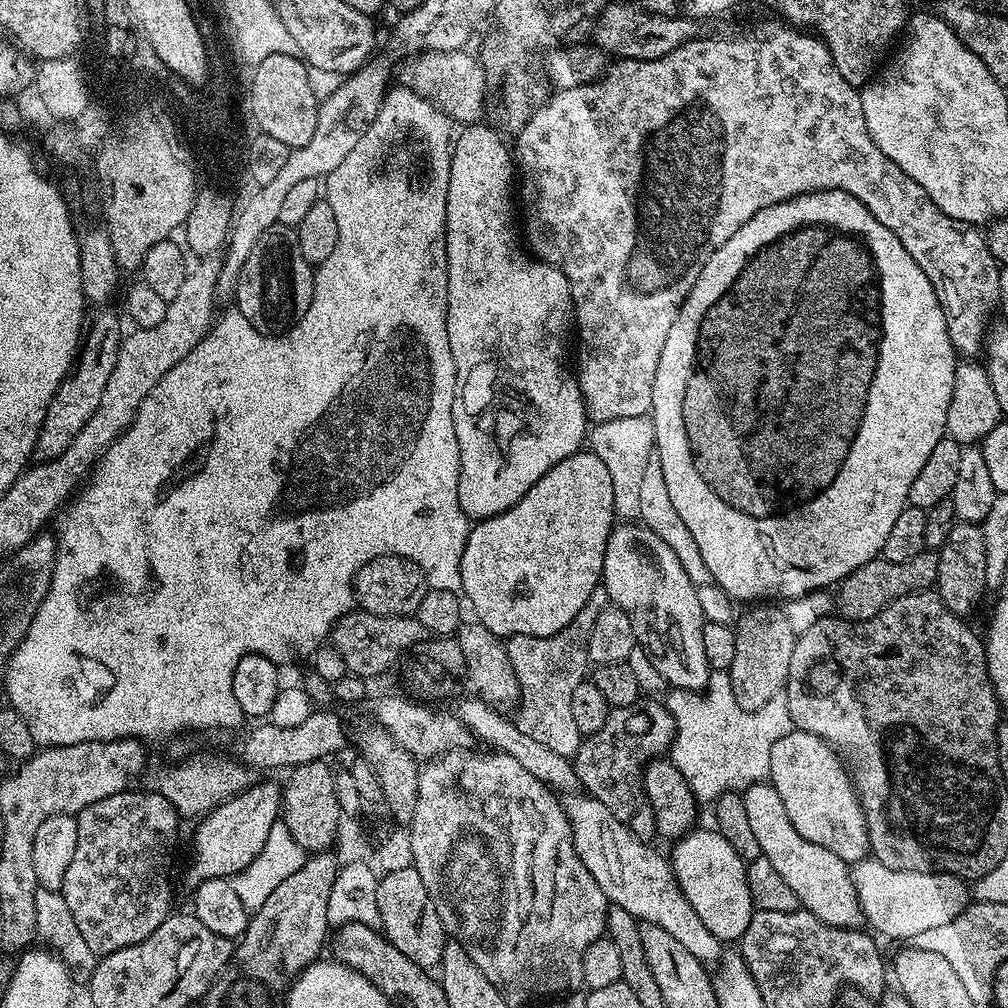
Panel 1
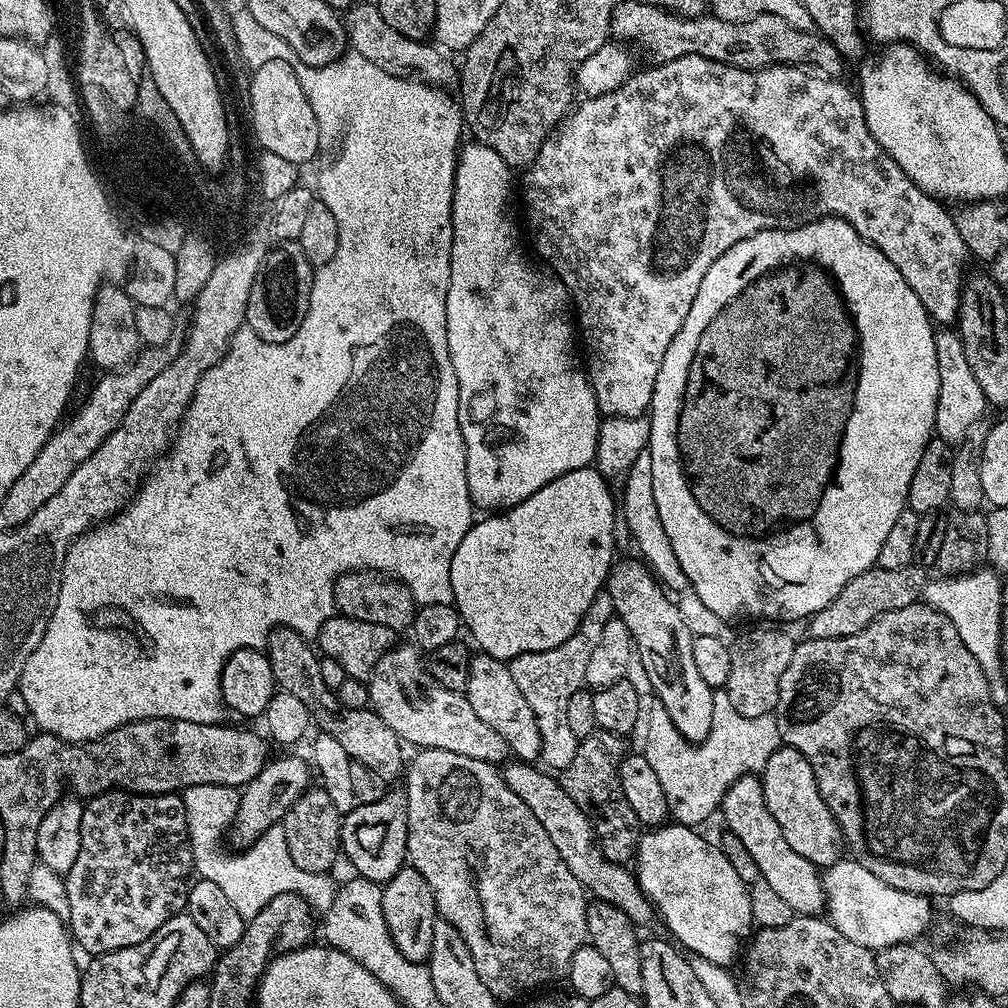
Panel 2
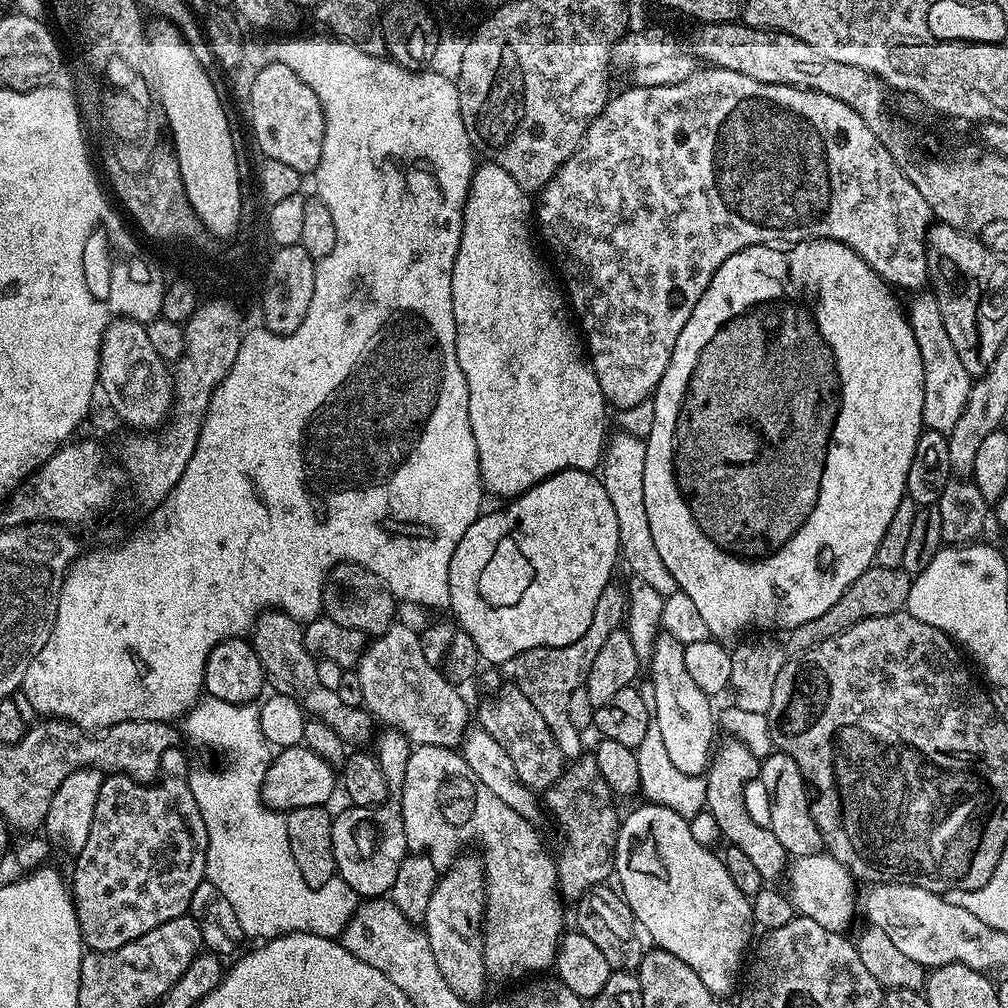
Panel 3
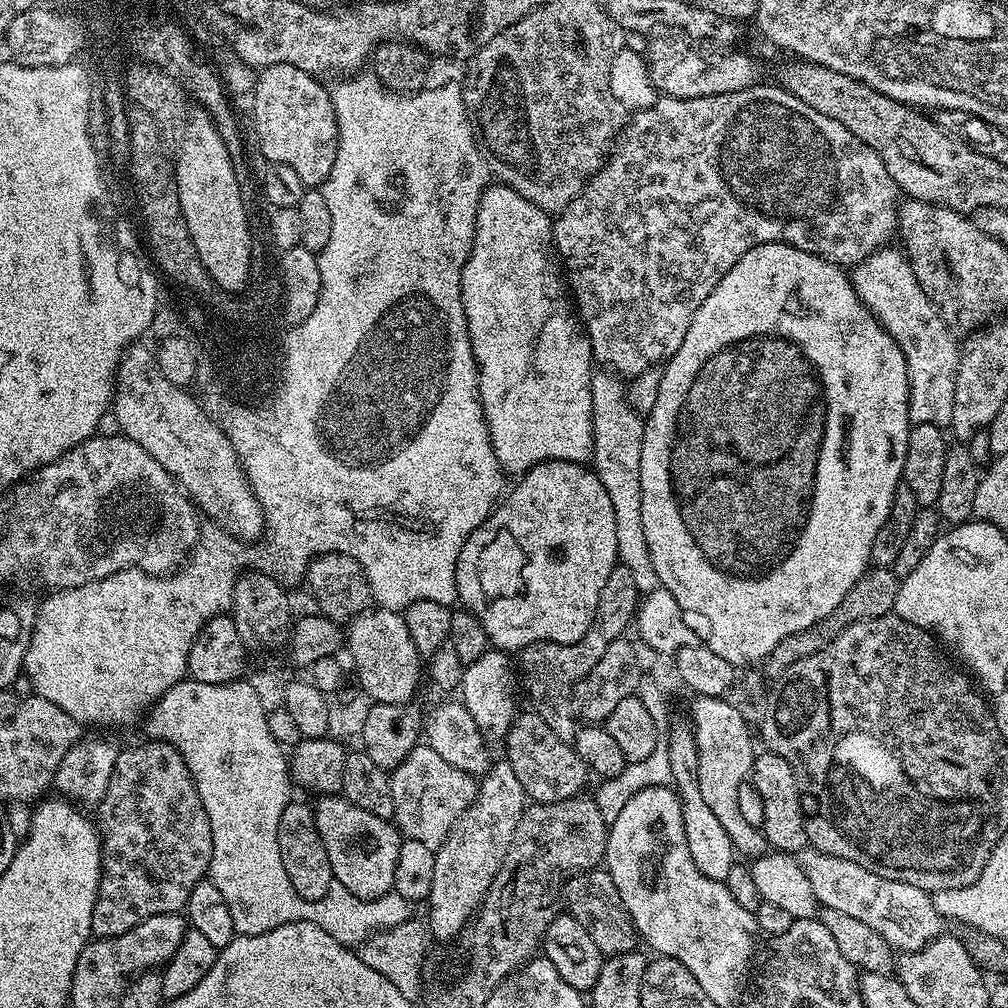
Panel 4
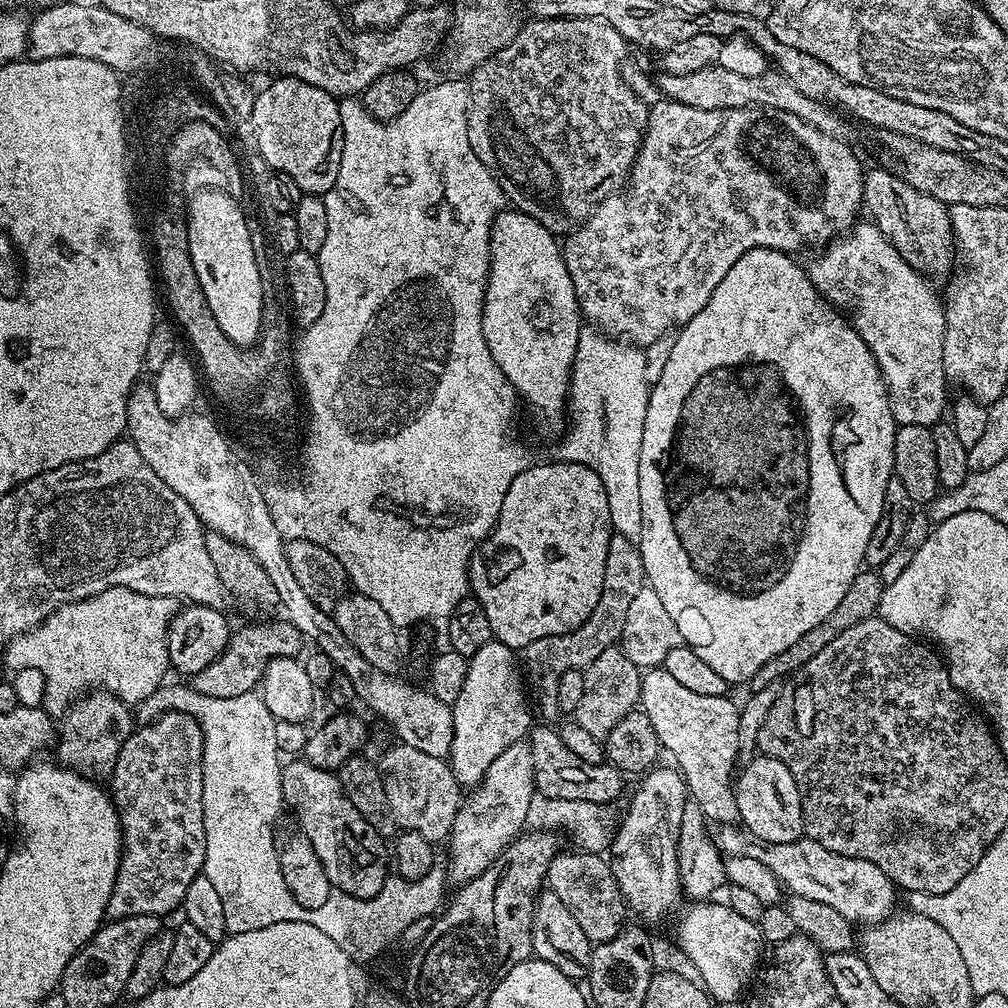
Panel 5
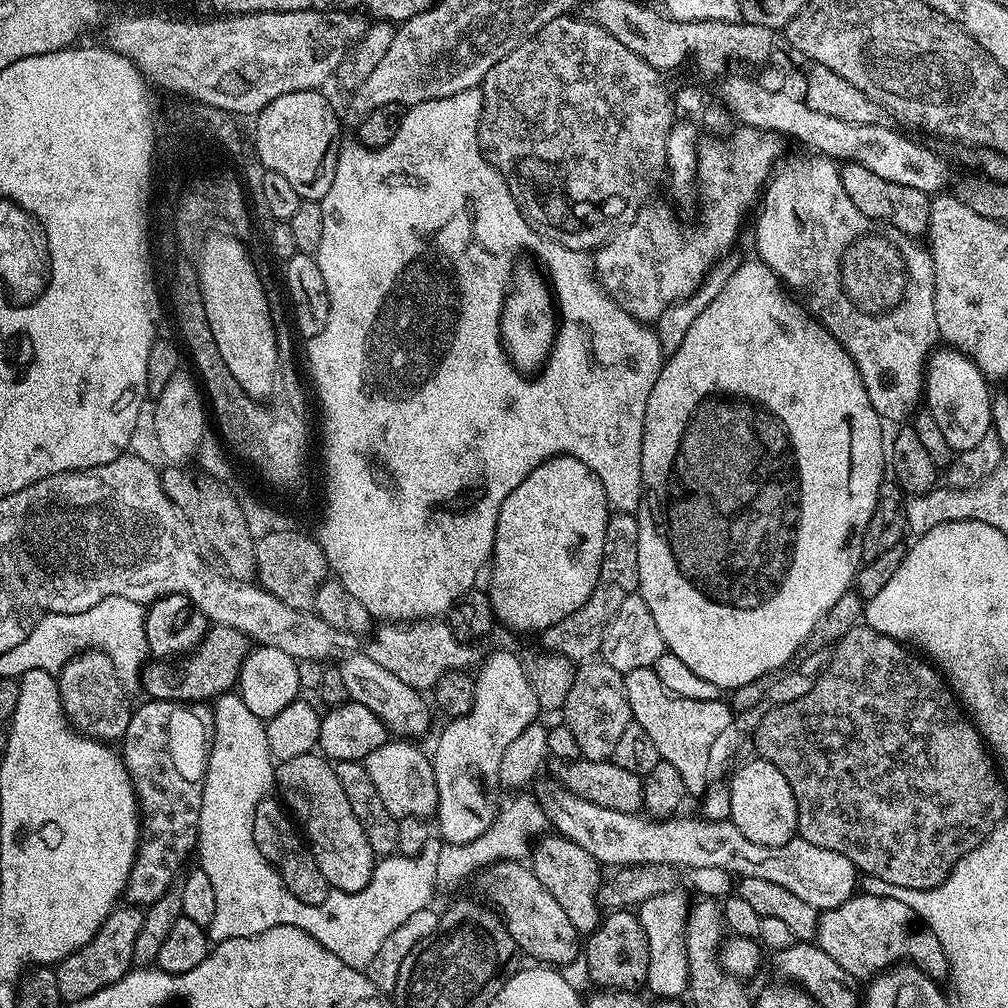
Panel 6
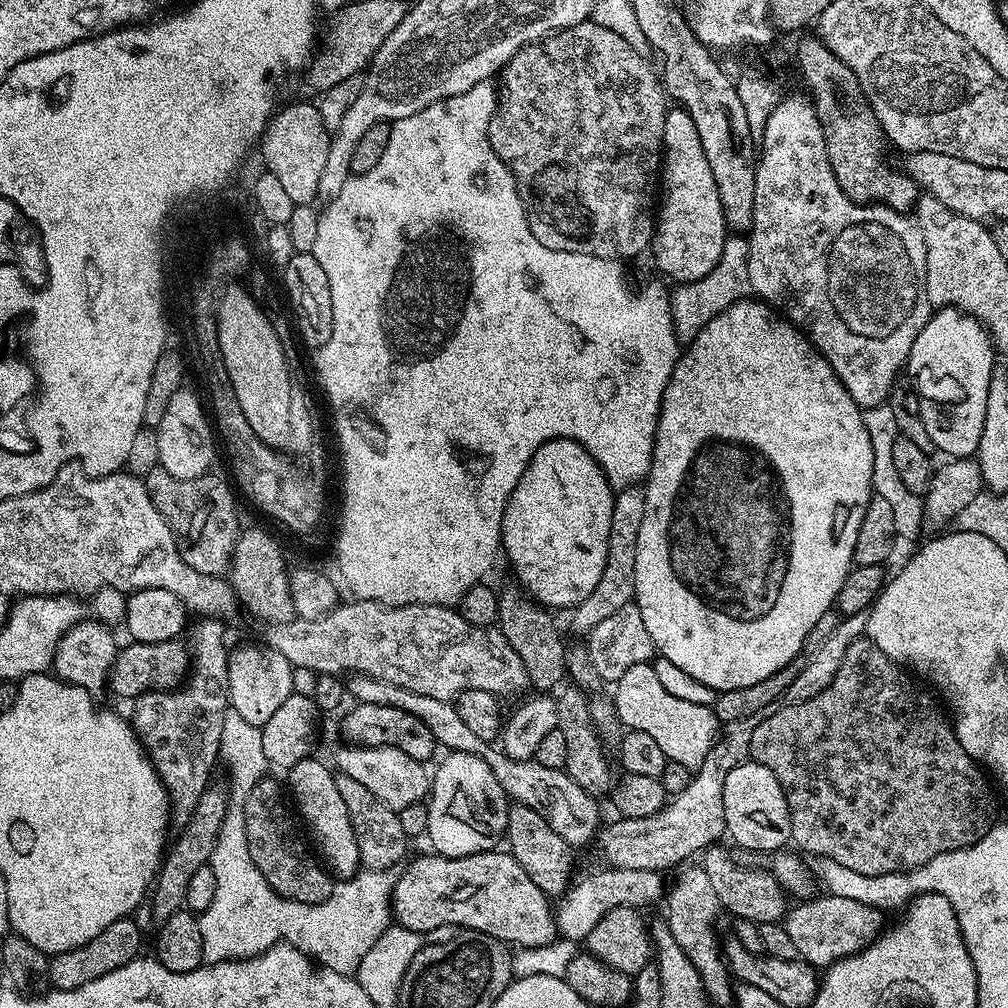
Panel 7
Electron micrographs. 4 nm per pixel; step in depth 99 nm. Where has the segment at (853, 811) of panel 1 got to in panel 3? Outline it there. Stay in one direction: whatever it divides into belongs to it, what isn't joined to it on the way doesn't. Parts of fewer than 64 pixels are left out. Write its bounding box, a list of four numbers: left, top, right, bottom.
[759,750,824,857]

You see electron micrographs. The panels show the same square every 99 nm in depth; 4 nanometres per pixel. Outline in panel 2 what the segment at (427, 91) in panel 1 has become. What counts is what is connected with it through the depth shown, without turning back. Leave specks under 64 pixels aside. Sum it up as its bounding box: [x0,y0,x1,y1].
[346,2,457,86]

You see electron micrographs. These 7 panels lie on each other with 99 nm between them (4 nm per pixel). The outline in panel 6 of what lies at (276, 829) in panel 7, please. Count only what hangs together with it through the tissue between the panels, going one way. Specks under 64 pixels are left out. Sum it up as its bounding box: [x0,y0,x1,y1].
[254,798,330,904]

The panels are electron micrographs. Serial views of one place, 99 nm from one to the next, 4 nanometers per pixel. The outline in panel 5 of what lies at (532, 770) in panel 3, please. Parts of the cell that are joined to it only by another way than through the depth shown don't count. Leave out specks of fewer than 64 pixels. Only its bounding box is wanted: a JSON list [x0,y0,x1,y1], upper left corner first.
[530,727,625,806]

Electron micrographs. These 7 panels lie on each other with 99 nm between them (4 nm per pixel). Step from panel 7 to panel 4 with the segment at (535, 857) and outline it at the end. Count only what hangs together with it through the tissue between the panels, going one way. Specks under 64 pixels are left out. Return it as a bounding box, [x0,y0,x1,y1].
[562,867,637,958]

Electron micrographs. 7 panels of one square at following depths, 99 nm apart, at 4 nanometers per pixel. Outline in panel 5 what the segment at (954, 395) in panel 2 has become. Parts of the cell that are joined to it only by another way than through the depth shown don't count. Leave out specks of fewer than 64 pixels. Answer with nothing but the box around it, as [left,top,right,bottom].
[807,222,950,428]

